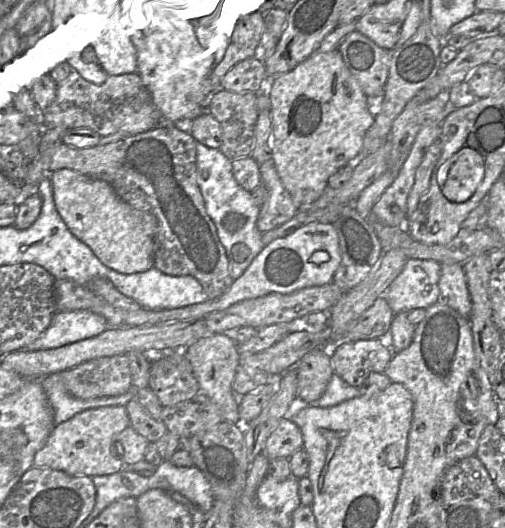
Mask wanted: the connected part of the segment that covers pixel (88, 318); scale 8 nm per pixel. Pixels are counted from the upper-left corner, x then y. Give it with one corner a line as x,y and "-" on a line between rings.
88,310
56,311
48,328
26,350
59,348
94,337
108,328
101,315

